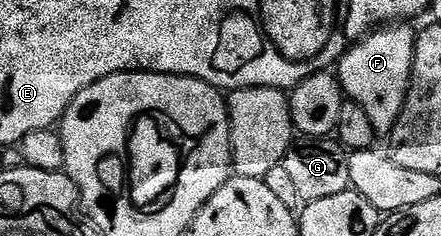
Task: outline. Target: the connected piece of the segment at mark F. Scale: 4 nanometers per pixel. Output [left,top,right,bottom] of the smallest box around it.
[334,21,417,137]

